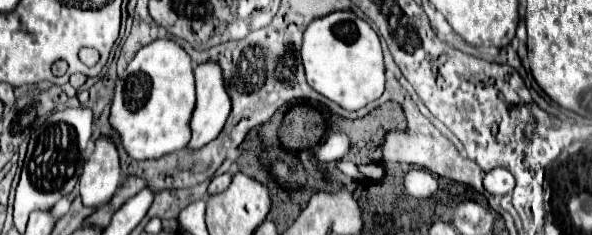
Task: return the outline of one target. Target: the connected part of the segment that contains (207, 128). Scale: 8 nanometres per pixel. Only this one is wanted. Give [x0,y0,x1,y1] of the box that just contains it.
[187,63,231,149]

